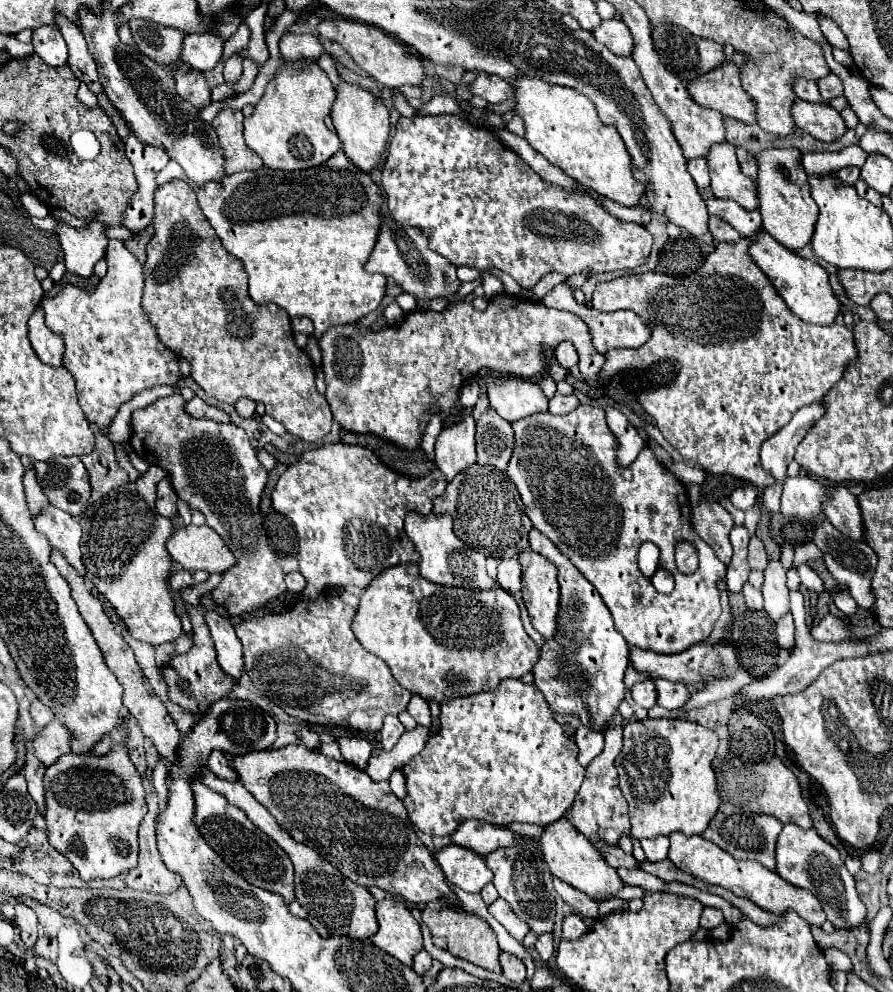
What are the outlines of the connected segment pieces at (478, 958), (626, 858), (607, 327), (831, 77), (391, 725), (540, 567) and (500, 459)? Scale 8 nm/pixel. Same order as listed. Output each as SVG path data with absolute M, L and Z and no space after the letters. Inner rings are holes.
M435 900L425 904L423 908L423 922L427 924L427 928L431 930L433 936L433 944L437 948L443 948L447 952L451 952L457 958L463 958L475 966L487 968L491 972L501 972L501 964L499 964L499 954L501 948L497 944L497 938L493 934L493 930L489 928L489 924L465 910L457 910L453 906L449 906L445 900Z
M603 844L603 846L599 846L599 852L607 860L607 864L611 864L613 868L621 868L621 866L625 866L625 868L637 868L639 866L639 862L631 854L625 854L619 848L609 848L607 844Z
M741 238L735 244L719 244L705 258L701 268L697 244L693 246L695 250L683 254L683 264L675 270L675 276L647 272L639 276L629 274L609 282L601 282L593 292L591 306L579 304L565 284L555 286L543 298L543 304L549 308L557 308L559 302L561 310L573 312L579 318L587 320L595 350L609 350L605 354L607 360L601 374L605 380L609 380L615 372L629 368L645 370L651 364L659 364L659 360L663 360L663 370L675 376L673 382L669 386L645 390L643 394L639 394L639 402L645 412L655 418L665 440L671 442L685 458L699 462L711 474L733 474L737 478L767 488L775 480L761 468L761 444L777 430L781 430L799 408L821 402L827 390L843 378L845 366L857 356L857 352L853 334L843 324L819 328L815 324L807 324L795 318L795 314L787 308L785 300L777 294L769 278L749 258L747 244L751 244L749 238Z
M833 72L827 74L825 78L821 78L817 84L819 84L819 90L821 90L821 94L823 94L825 100L833 100L833 98L837 98L837 96L843 94L843 82Z
M387 716L385 720L383 720L383 728L381 728L381 742L383 742L383 748L385 750L391 750L395 744L397 744L397 740L401 738L401 734L405 732L405 728L403 728L403 724L399 722L399 718L397 716Z
M523 550L517 560L523 568L523 602L529 610L535 630L549 640L555 634L559 610L557 568L533 550Z
M481 416L477 420L477 462L491 464L505 472L513 452L513 430L501 416Z

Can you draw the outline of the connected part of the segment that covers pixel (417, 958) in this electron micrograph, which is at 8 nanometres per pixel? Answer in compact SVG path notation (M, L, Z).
M419 950L415 956L413 956L413 964L411 968L417 972L417 974L425 974L425 970L431 966L431 956L425 952L425 950Z

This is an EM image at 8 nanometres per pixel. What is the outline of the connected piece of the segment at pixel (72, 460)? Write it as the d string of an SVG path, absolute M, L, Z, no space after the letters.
M57 456L49 462L35 462L37 482L51 504L79 516L91 496L89 476L77 456Z

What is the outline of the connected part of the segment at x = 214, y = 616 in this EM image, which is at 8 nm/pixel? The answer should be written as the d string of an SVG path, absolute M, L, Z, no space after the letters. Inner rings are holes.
M207 612L205 620L209 624L211 638L217 648L217 660L219 660L221 670L239 680L243 674L243 668L245 668L245 662L243 662L241 642L235 636L231 622L227 618L219 616L217 612Z

